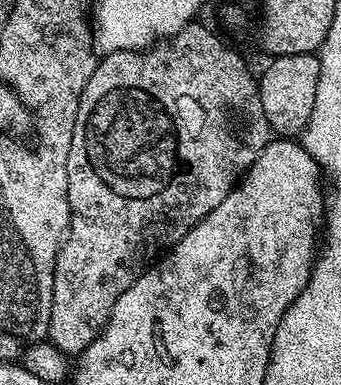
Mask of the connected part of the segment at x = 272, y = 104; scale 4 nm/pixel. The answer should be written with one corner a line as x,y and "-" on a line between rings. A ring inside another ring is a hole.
312,52
275,56
268,61
270,64
266,66
265,73
260,73
263,114
267,114
269,127
278,137
296,137
309,124
311,110
315,106
315,90
319,86
320,61
320,55

